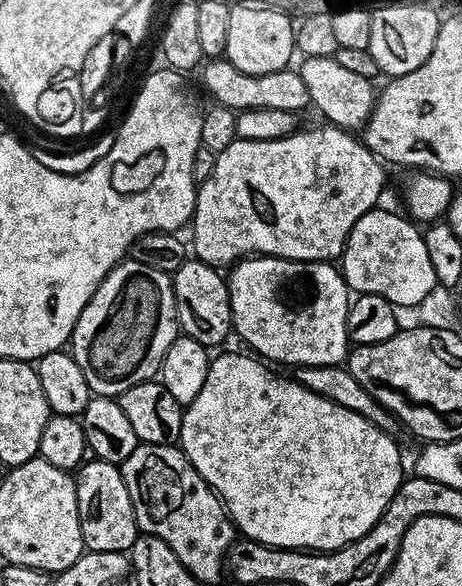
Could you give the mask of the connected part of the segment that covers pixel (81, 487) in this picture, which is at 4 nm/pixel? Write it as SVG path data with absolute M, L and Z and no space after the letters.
M96 458L92 463L85 463L79 468L75 481L78 517L85 548L90 551L131 552L138 528L123 470L115 463Z

